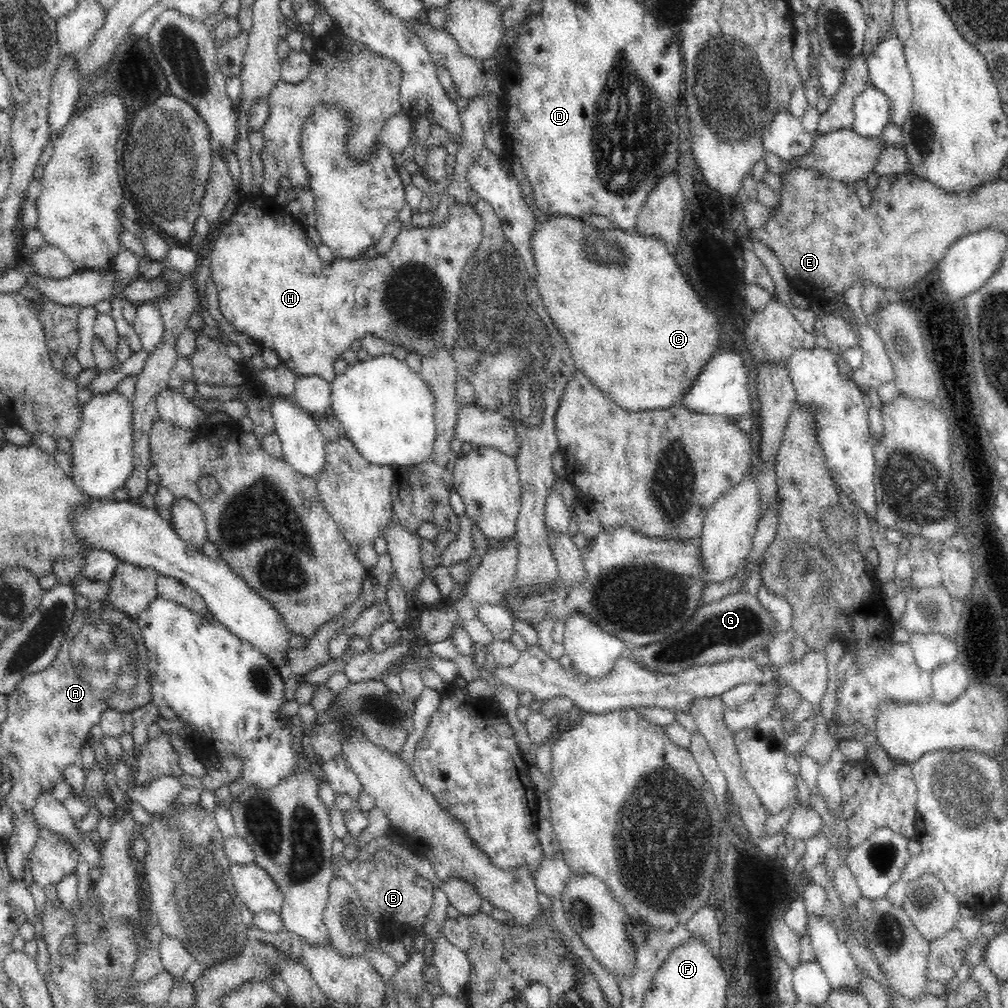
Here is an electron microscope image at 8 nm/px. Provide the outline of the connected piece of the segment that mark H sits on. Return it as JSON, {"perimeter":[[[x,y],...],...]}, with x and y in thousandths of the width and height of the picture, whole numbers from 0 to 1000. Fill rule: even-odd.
{"perimeter":[[[248,193],[241,196],[240,202],[236,204],[234,212],[230,214],[227,221],[220,222],[217,227],[216,236],[213,238],[213,245],[208,254],[208,269],[210,280],[214,282],[218,308],[228,321],[239,329],[246,331],[252,338],[257,337],[263,345],[273,347],[277,353],[278,359],[282,360],[290,369],[297,374],[313,372],[325,379],[329,379],[332,374],[331,359],[336,356],[337,351],[346,345],[351,337],[359,335],[361,331],[372,331],[386,339],[390,343],[400,343],[406,349],[421,353],[427,350],[429,345],[435,345],[435,341],[441,341],[441,345],[446,345],[449,352],[450,337],[454,331],[454,318],[452,318],[452,304],[454,304],[455,279],[463,258],[470,252],[474,246],[476,236],[478,236],[478,217],[475,216],[471,205],[466,200],[459,203],[450,203],[445,207],[445,213],[440,217],[438,223],[427,222],[424,226],[403,224],[395,231],[392,241],[388,247],[373,255],[361,254],[357,257],[333,257],[327,262],[321,262],[313,250],[312,240],[304,231],[304,223],[300,217],[294,217],[282,207],[283,204],[274,200],[273,196],[261,193]]]}

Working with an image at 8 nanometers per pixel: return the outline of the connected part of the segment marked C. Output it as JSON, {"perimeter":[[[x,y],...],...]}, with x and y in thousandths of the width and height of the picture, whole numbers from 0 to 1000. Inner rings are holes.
{"perimeter":[[[544,213],[544,218],[534,221],[534,226],[529,230],[529,253],[531,256],[533,275],[531,285],[541,299],[545,313],[548,314],[553,326],[561,334],[564,343],[567,355],[569,356],[572,367],[576,367],[584,376],[603,391],[611,401],[620,407],[633,408],[663,408],[663,405],[678,402],[681,393],[688,385],[692,373],[699,367],[701,361],[712,349],[714,345],[714,321],[712,313],[706,306],[702,306],[690,288],[690,283],[681,276],[679,266],[676,266],[674,253],[661,246],[660,239],[652,234],[637,234],[631,230],[620,229],[619,227],[594,227],[580,221],[574,214],[566,213]]]}

